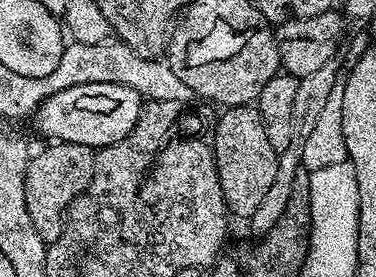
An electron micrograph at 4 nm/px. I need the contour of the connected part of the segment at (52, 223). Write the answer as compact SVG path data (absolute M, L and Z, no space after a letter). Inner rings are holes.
M55 141L47 150L42 150L33 155L26 163L26 175L24 176L24 201L28 203L28 216L32 216L32 224L36 232L47 244L55 242L66 226L66 215L72 203L88 188L88 184L94 175L95 151L84 144L72 144L71 142Z

